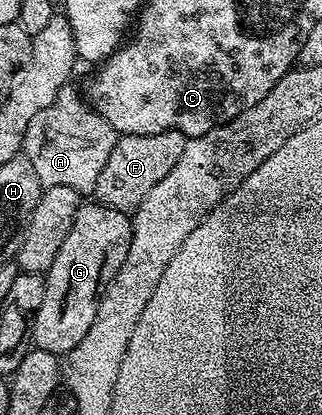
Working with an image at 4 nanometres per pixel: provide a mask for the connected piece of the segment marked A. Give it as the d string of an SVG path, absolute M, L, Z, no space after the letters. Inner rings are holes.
M71 83L64 84L62 90L58 90L58 98L54 98L46 110L30 118L22 155L30 158L44 188L70 186L75 192L92 194L96 190L98 174L102 174L102 166L106 166L106 158L110 158L110 150L114 150L118 134L106 118L90 107L81 89L79 92L72 87Z

